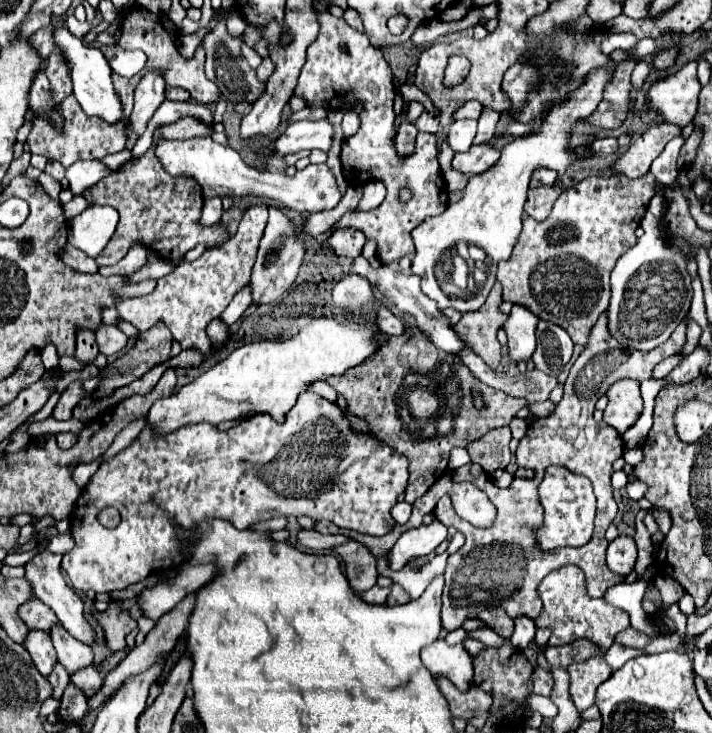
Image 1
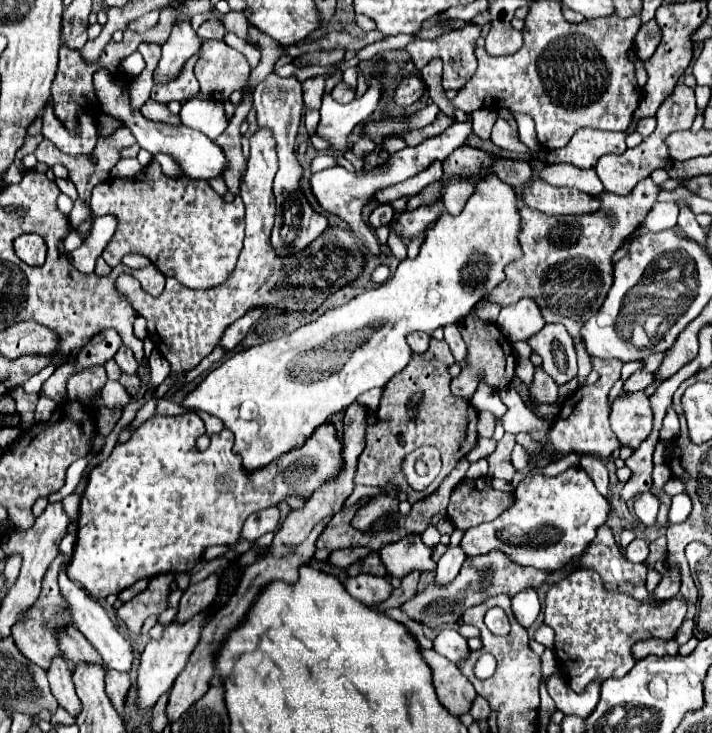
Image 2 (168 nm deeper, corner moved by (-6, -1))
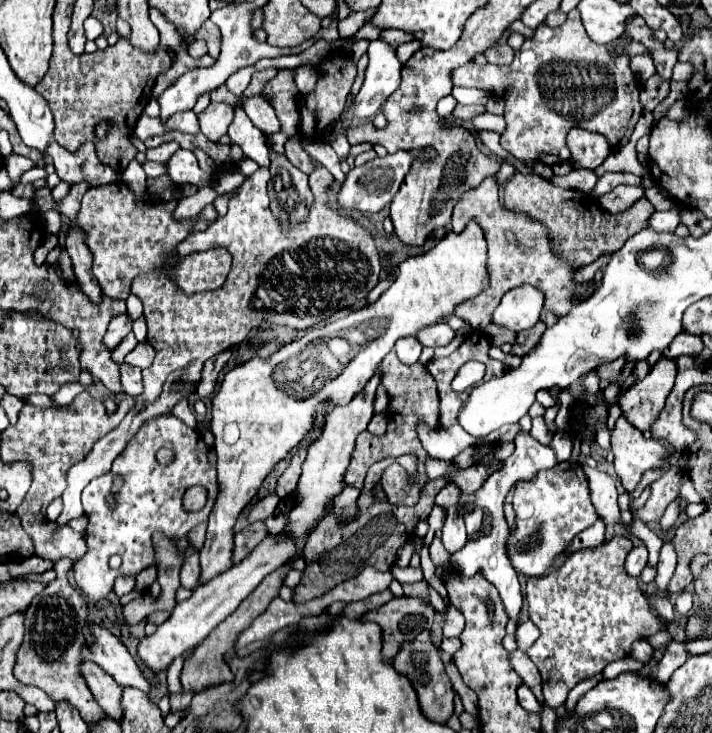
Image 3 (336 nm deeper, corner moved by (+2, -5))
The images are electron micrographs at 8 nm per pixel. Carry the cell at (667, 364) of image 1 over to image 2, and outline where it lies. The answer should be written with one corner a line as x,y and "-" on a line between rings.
636,371
630,375
630,379
624,383
624,391
644,391
648,385
654,383
654,375
646,371

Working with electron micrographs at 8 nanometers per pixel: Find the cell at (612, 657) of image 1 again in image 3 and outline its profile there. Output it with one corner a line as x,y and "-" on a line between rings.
640,639
640,641
636,641
636,645
632,645
632,657
636,659
636,661
644,661
644,663
648,663
650,661
650,657
652,657
652,645
646,641
646,639

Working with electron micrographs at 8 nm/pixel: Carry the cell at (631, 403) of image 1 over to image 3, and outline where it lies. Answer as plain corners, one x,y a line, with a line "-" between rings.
624,417
616,421
612,431
612,453
616,475
628,493
636,489
646,471
664,469
666,459
672,455
668,449
662,449
658,441
646,439
644,433
632,427

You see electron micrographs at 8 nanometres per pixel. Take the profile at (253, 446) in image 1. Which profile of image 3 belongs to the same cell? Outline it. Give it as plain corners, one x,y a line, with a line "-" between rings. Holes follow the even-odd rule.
160,415
160,417
154,417
152,421
146,421
142,425
142,429
132,437
132,441
128,441
124,453
120,453
120,457
116,457
110,473
106,473
104,477
96,477
88,485
88,489
84,489
84,511
86,511
86,517
88,517
88,529
86,529
88,551
82,559
78,559
74,563
74,577
76,577
76,583
82,589
82,593
90,601
100,601
100,599
108,597
108,593
114,587
114,579
118,575
138,575
142,569
154,565
154,549
152,549
152,533
154,531
164,531
170,539
174,539
174,543
178,545
180,555
182,555
182,551
188,547
186,533
192,529
192,525
208,521
208,513
210,513
210,509
216,501
216,495
218,495
218,479
216,479
216,453
214,453
214,449
208,447
202,441
202,437
196,435
194,429
186,427
174,415
-
162,447
168,447
176,453
176,459
168,467
160,465
158,459
156,459
156,453
-
116,477
122,477
122,487
118,491
118,507
110,509
108,503
106,503
106,495
110,491
108,483
114,483
-
192,485
204,485
208,489
208,501
200,511
188,513
182,507
182,495
-
112,555
122,557
122,565
118,569
112,569
108,565
108,559

